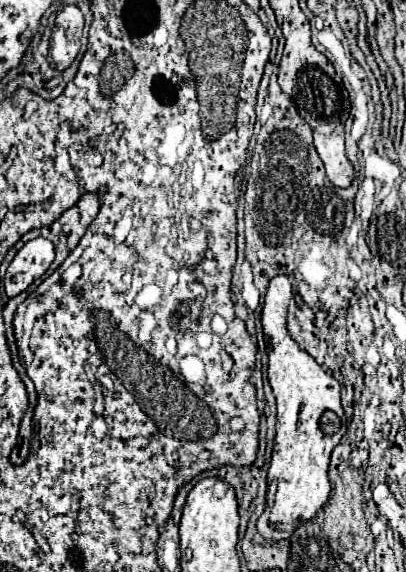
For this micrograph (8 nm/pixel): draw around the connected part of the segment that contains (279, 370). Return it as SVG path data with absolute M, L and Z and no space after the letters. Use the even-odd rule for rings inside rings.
M276 275L264 297L262 307L262 327L268 343L268 381L278 403L278 423L276 423L276 445L272 453L272 463L268 471L268 483L276 481L276 493L270 505L266 505L262 517L258 519L258 533L264 539L280 541L288 539L292 531L282 533L280 525L296 527L298 521L308 521L316 517L320 507L328 501L330 479L328 465L332 449L344 435L344 429L332 437L320 431L320 415L330 409L338 417L344 417L340 405L340 383L328 375L306 351L302 351L286 329L286 311L292 299L292 287L286 275Z

